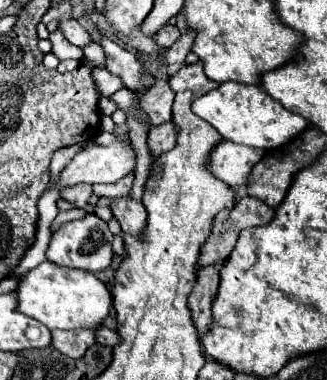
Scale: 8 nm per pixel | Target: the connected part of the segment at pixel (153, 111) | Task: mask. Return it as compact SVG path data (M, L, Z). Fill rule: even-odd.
M155 78L155 84L141 96L141 106L149 114L153 126L171 120L171 104L173 104L173 90L169 82L163 78Z

